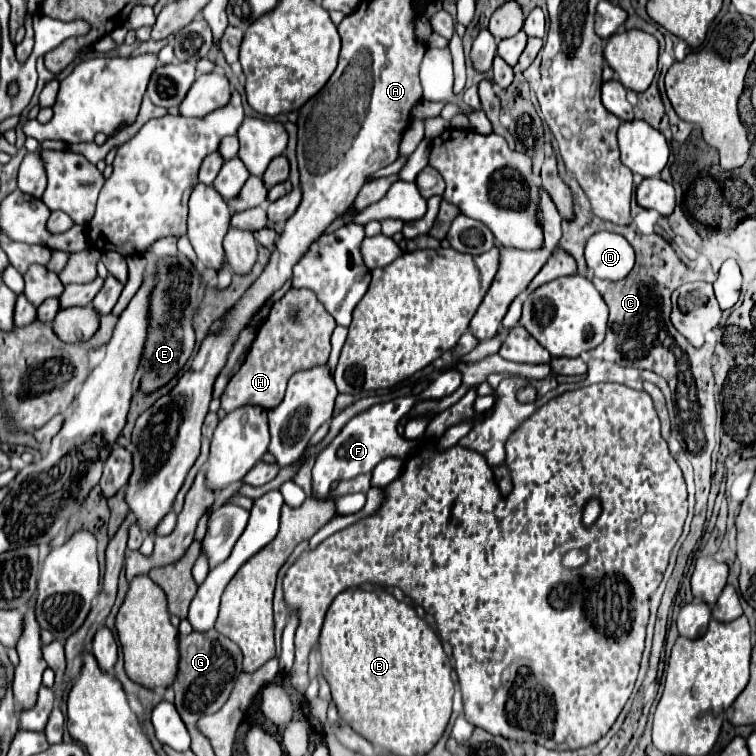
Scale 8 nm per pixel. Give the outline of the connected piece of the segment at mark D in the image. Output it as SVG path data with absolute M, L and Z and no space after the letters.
M600 231L586 243L586 263L594 277L620 281L634 267L634 251L622 235Z

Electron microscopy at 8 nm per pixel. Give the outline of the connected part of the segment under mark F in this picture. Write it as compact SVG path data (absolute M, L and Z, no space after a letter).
M450 369L446 373L442 373L428 389L424 389L420 395L408 395L408 397L398 397L394 401L388 403L380 403L374 405L366 411L362 411L360 415L356 415L354 419L350 419L344 429L338 433L338 437L318 455L316 465L312 469L312 498L316 501L328 501L330 499L330 483L336 481L348 481L354 479L362 473L372 473L374 467L384 461L386 457L398 457L398 459L406 459L414 449L416 449L416 441L408 441L404 437L398 435L396 427L400 423L402 417L406 417L414 405L418 401L426 401L426 399L442 399L446 395L452 395L458 387L460 387L460 371L458 369Z

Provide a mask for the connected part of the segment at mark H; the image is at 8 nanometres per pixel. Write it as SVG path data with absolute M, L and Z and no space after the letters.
M290 289L280 301L272 305L270 315L258 329L246 361L228 381L228 387L222 393L222 409L230 413L244 405L258 405L262 409L278 407L278 403L284 399L286 383L294 373L318 367L328 361L330 335L334 327L336 321L324 311L312 291Z

